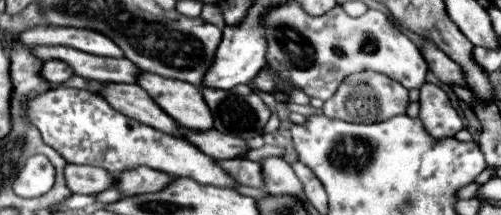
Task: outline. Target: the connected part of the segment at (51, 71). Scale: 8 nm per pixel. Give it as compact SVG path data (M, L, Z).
M53 58L53 60L47 60L45 62L41 74L43 74L43 78L47 78L53 84L63 84L65 80L69 80L73 76L73 70L71 70L69 64Z

